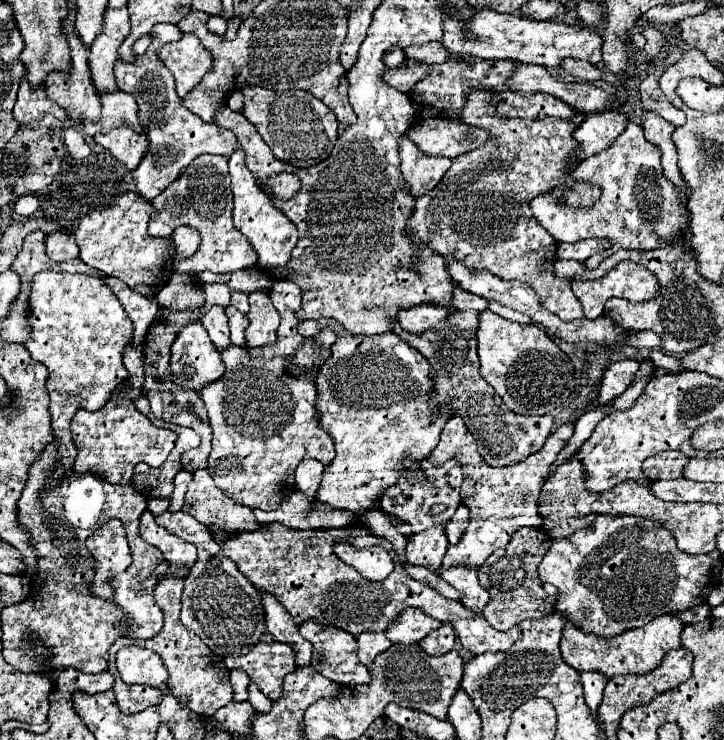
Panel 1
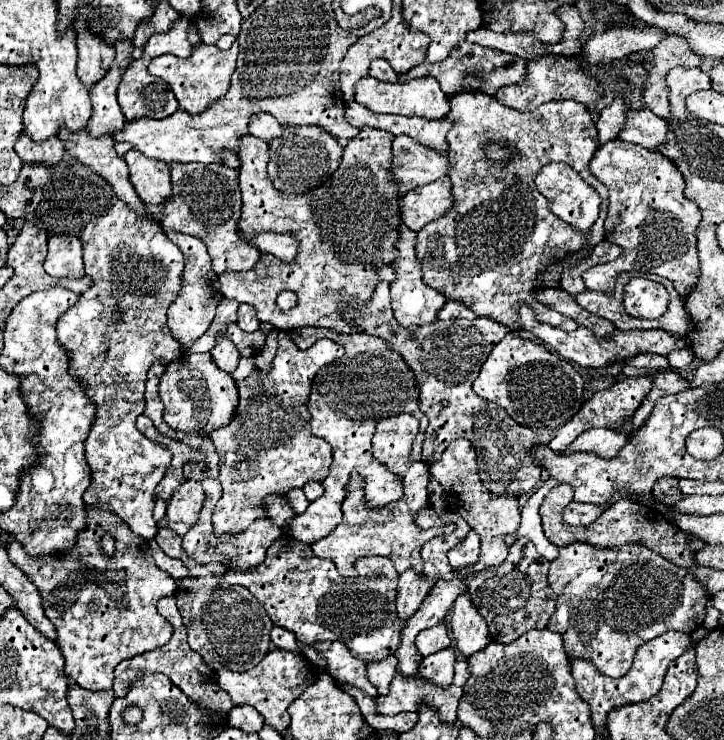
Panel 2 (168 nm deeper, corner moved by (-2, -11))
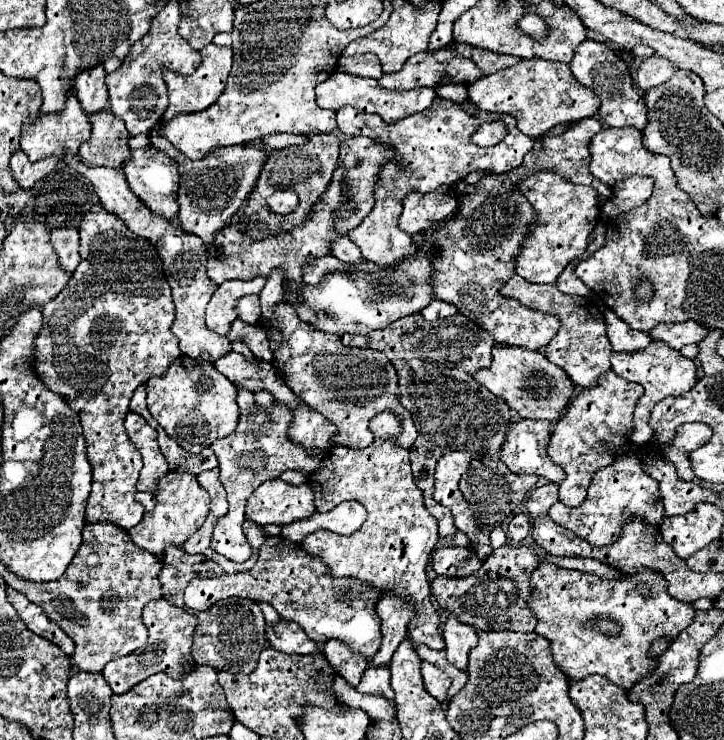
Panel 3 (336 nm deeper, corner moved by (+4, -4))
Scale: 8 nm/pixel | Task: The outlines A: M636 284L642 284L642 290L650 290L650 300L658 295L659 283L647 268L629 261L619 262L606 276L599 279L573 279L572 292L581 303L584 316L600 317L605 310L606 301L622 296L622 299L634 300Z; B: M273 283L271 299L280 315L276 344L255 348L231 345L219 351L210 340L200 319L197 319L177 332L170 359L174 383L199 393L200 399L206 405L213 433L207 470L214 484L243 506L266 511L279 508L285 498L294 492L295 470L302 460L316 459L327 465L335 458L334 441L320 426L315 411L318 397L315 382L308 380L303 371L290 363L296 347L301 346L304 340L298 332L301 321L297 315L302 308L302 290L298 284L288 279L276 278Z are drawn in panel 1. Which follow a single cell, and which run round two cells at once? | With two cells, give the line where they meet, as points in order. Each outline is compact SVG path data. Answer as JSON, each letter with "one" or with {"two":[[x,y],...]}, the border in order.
{"A":"one","B":{"two":[[220,351],[221,362],[224,366],[223,373],[213,382],[206,383],[199,392]]}}

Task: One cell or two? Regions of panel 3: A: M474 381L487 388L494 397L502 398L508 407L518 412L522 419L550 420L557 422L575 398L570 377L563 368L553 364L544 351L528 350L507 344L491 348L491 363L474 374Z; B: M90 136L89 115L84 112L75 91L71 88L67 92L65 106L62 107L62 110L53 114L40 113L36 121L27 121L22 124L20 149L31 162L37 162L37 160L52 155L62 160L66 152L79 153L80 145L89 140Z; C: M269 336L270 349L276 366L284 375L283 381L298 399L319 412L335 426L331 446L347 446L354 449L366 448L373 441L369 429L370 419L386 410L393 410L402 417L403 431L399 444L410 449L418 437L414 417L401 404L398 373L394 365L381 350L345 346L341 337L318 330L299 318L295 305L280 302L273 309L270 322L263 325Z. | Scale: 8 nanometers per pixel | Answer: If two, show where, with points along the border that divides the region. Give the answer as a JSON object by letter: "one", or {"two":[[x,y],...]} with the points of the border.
{"A":"one","B":"one","C":"one"}

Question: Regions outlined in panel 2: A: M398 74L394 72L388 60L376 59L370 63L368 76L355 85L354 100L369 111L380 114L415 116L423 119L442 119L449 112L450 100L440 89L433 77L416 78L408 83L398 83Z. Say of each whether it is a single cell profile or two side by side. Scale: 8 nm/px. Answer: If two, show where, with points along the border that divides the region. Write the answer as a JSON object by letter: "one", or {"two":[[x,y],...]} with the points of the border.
{"A":{"two":[[368,76],[373,76],[383,82],[397,82]]}}

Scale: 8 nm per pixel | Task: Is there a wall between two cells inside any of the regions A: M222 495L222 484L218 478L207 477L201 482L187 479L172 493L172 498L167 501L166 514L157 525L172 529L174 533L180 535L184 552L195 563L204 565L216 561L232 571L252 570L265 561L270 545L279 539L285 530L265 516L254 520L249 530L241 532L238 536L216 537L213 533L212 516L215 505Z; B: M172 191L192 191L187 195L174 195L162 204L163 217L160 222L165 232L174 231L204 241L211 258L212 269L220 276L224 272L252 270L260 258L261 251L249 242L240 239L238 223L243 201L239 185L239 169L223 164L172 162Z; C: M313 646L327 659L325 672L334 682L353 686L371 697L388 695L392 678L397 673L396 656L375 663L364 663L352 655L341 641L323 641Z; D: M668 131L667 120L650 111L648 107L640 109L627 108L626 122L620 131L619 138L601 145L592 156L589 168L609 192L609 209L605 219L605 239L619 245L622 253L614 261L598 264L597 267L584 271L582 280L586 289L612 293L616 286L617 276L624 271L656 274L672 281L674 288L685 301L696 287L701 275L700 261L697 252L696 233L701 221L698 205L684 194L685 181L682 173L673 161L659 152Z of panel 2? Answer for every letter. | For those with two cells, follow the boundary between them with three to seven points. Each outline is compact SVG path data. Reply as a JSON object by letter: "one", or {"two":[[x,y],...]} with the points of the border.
{"A":{"two":[[201,482],[204,500],[198,513],[198,518],[181,536]]},"B":"one","C":{"two":[[367,663],[365,667],[367,679],[378,695]]},"D":{"two":[[619,138],[639,144],[658,152]]}}

